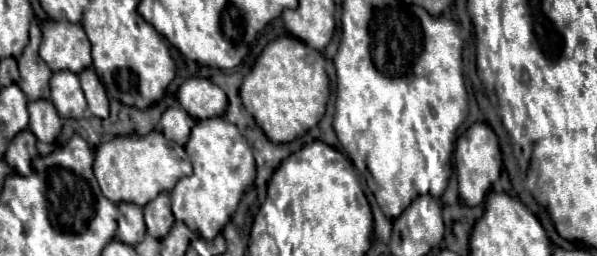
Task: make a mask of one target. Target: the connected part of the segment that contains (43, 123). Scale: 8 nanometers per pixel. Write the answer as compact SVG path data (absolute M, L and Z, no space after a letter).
M46 99L30 101L28 115L30 115L28 129L36 135L36 139L44 141L44 143L54 143L54 139L58 137L58 133L62 129L62 121L58 117L56 107Z

